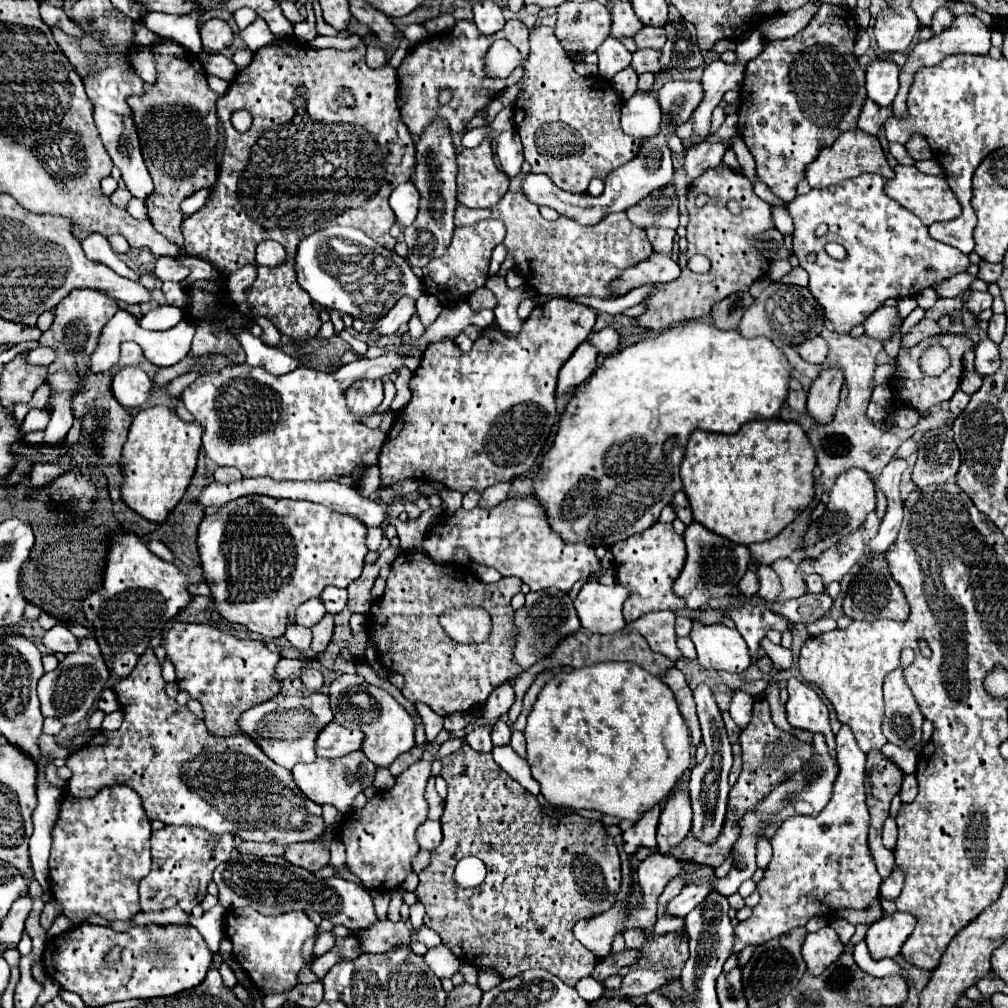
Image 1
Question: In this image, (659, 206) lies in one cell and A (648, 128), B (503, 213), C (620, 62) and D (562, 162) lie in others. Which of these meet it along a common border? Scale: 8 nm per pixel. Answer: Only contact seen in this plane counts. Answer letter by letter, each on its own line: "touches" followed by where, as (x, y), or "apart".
A: apart
B: touches (632, 222)
C: apart
D: apart

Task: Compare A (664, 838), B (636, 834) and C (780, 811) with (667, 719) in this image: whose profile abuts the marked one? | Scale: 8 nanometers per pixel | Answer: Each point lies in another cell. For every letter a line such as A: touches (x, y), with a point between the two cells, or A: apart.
A: touches (668, 796)
B: touches (646, 811)
C: apart

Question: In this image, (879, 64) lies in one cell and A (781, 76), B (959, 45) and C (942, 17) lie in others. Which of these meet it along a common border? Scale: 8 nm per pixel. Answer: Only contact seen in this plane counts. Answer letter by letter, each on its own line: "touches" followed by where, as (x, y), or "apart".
A: touches (865, 83)
B: touches (898, 88)
C: apart

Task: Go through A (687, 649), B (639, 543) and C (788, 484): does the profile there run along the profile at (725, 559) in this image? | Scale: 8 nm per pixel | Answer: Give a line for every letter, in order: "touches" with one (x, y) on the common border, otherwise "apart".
A: apart
B: touches (680, 572)
C: touches (720, 534)

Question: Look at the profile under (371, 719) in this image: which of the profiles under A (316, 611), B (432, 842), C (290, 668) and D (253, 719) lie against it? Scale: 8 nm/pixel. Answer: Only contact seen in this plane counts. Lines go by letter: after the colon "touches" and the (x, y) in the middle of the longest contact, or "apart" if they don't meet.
A: apart
B: apart
C: apart
D: touches (330, 706)

